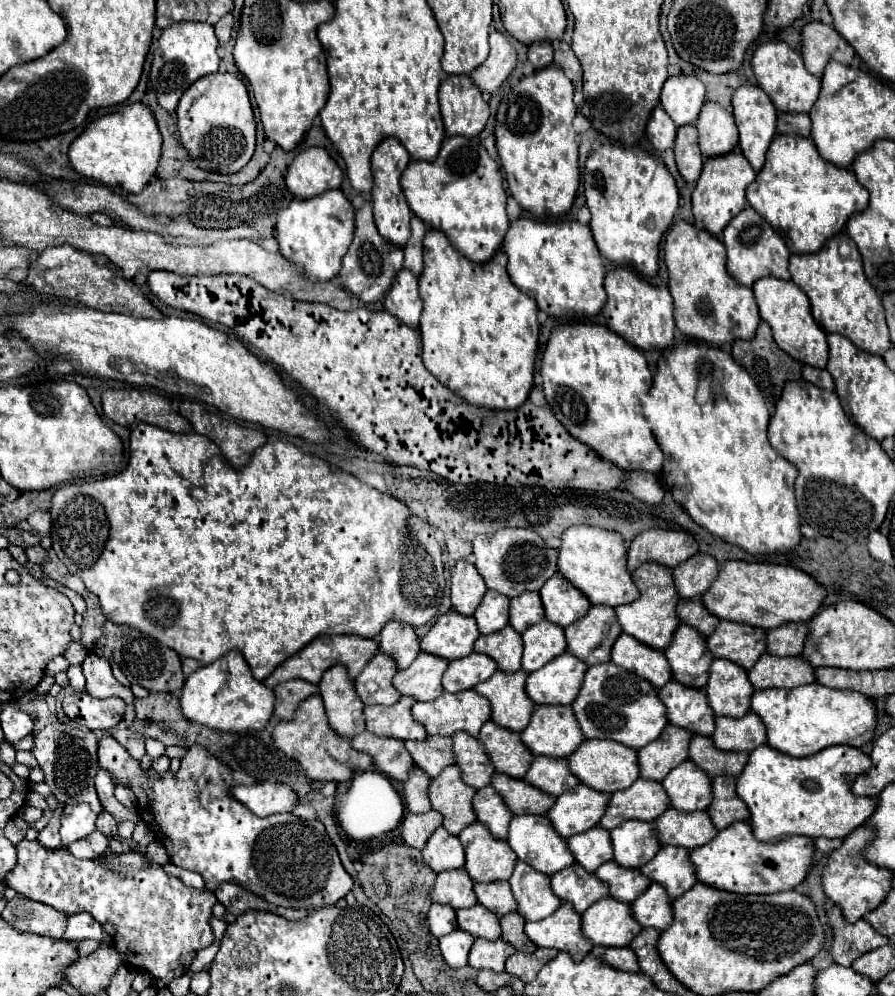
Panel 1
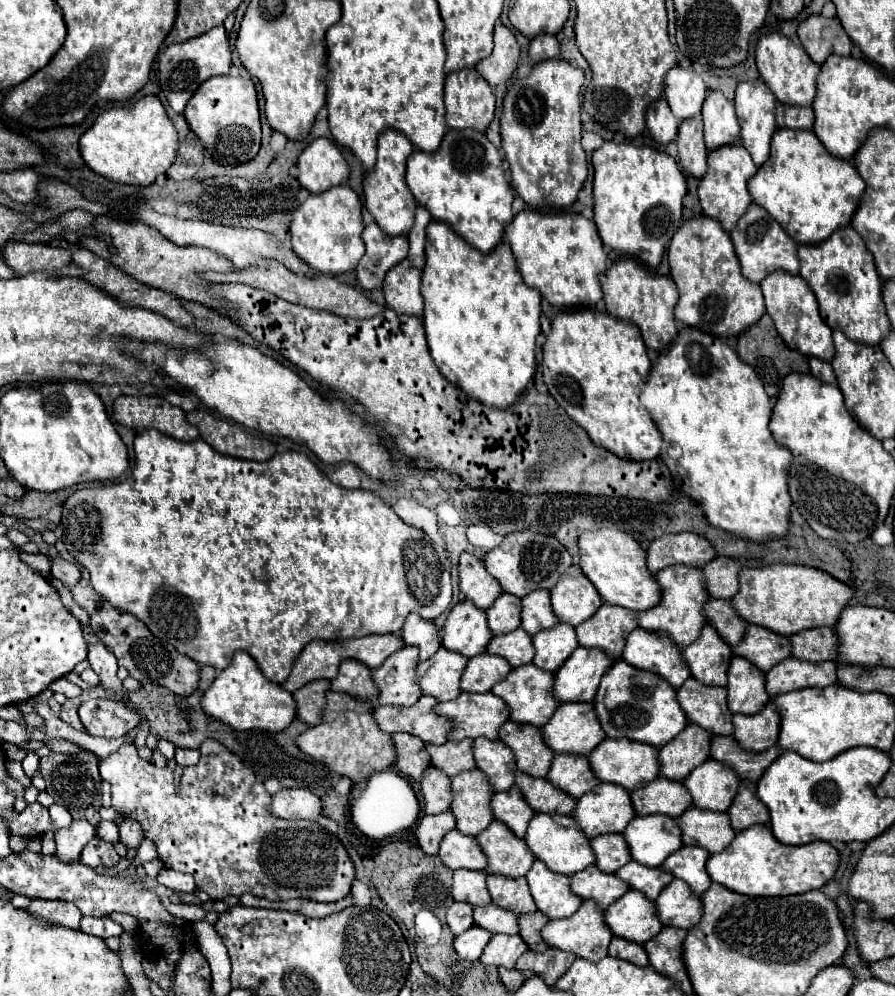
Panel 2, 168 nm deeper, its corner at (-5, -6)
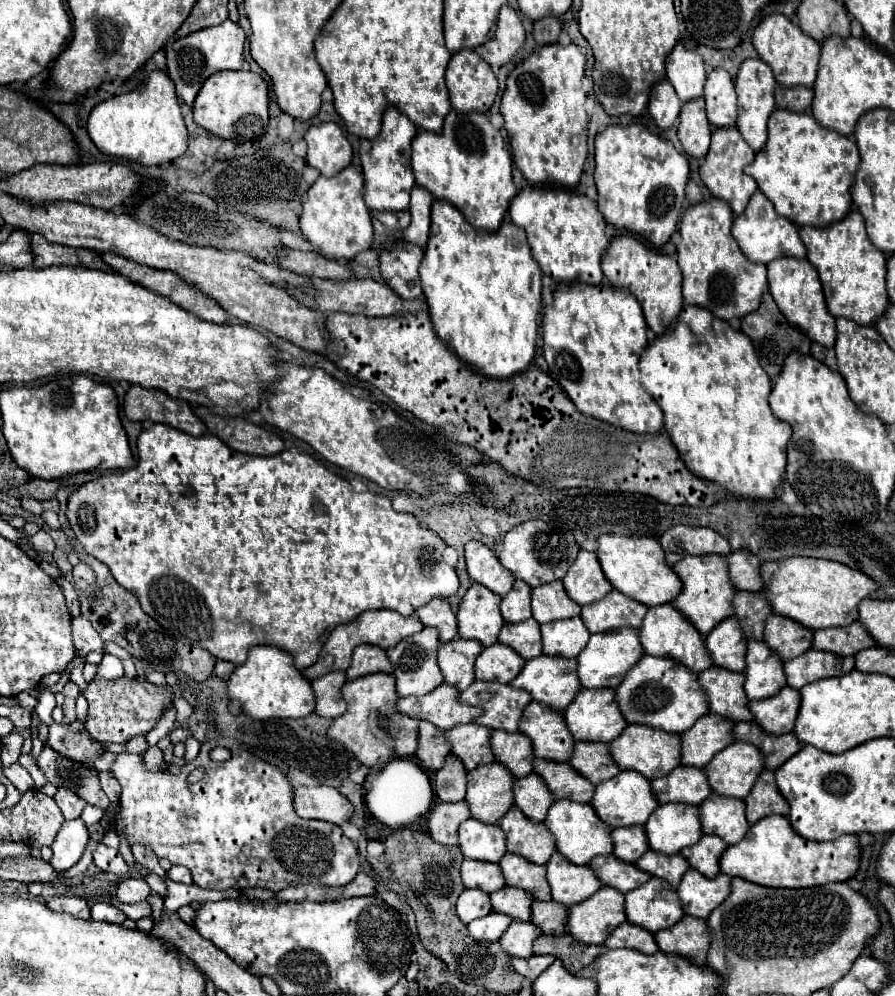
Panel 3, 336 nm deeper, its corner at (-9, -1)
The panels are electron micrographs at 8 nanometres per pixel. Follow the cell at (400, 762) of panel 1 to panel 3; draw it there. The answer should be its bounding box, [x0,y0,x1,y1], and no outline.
[415,722,449,770]

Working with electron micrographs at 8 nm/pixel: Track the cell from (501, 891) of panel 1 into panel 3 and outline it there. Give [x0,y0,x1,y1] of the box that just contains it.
[499,854,551,900]

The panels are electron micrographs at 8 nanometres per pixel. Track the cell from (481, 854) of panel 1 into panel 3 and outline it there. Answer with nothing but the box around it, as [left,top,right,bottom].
[499,806,555,864]

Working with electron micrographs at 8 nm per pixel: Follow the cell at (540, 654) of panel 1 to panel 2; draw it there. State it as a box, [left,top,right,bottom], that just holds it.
[533,623,579,671]

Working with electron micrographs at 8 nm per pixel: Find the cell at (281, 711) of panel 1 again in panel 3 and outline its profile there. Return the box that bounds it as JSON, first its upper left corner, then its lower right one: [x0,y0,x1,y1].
[311,672,345,718]

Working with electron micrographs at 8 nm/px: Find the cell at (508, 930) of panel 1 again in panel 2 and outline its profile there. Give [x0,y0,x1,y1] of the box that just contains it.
[519,911,549,951]

